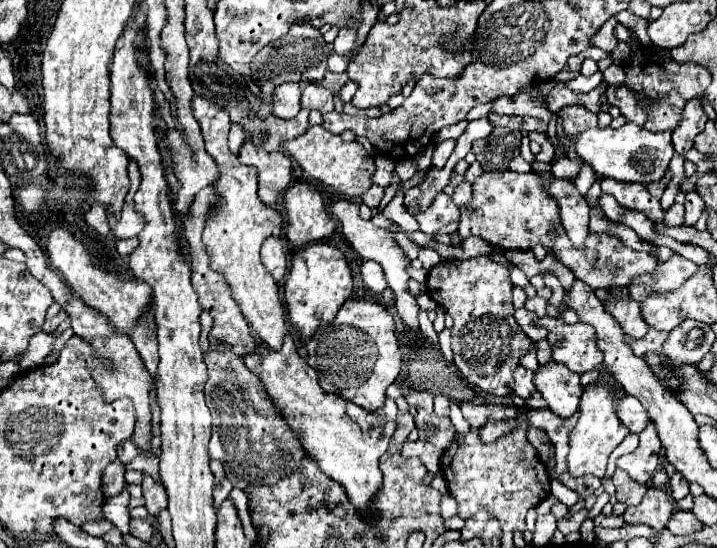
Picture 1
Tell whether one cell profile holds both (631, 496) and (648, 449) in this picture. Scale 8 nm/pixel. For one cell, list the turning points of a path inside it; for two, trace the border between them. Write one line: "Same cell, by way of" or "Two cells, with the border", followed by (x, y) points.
Two cells, with the border (617, 468), (623, 469), (634, 481), (637, 481), (642, 485), (647, 485)

